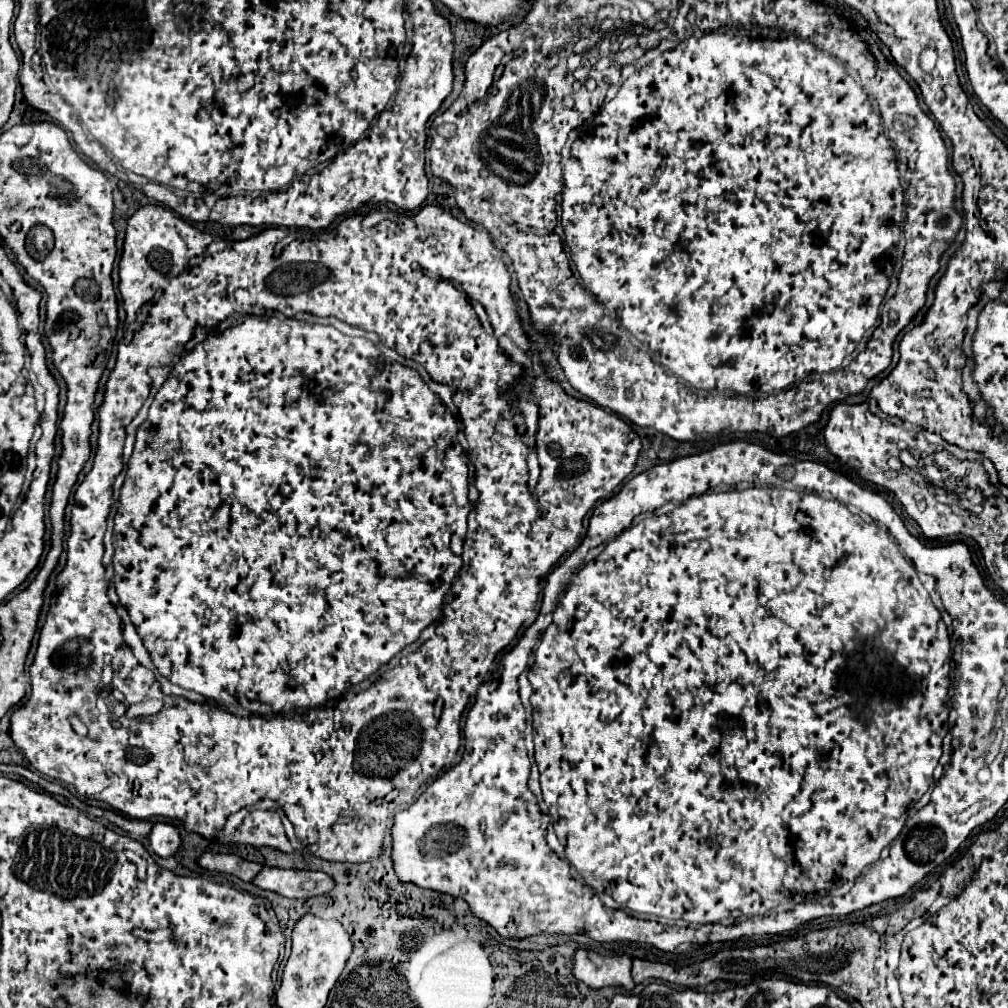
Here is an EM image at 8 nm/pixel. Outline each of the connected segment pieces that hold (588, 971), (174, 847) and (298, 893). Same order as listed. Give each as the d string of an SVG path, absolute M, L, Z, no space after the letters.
M575 950L571 966L575 978L585 982L589 988L623 986L631 990L635 986L631 978L631 958L627 954L603 956L593 950Z
M157 822L149 834L149 846L161 858L173 856L181 848L181 836L177 826L167 822Z
M265 866L261 874L253 880L253 884L287 898L311 898L331 892L335 880L325 872L283 870L283 868Z

